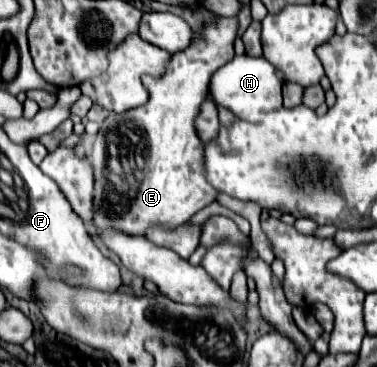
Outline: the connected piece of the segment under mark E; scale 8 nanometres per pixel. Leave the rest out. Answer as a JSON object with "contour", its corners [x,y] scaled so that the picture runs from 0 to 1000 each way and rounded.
{"contour":[[[576,49],[565,65],[549,65],[533,87],[533,98],[517,93],[512,114],[501,131],[491,131],[485,142],[469,142],[459,147],[454,169],[448,169],[448,196],[438,196],[427,213],[401,213],[401,207],[379,207],[379,229],[390,234],[395,245],[395,278],[374,294],[353,294],[353,300],[337,300],[326,311],[289,311],[284,327],[268,338],[268,354],[263,365],[252,371],[252,392],[247,392],[247,409],[241,409],[241,452],[247,452],[247,474],[252,474],[252,583],[247,583],[247,610],[263,621],[263,627],[284,627],[284,621],[305,621],[305,627],[321,627],[342,643],[385,643],[395,621],[406,616],[422,616],[422,621],[438,621],[438,627],[454,627],[454,621],[469,621],[491,605],[501,605],[501,594],[528,578],[533,567],[544,567],[549,556],[560,556],[576,534],[576,518],[565,518],[549,496],[544,496],[544,480],[538,480],[538,387],[523,376],[523,360],[517,360],[517,343],[512,343],[512,327],[517,316],[528,311],[528,289],[533,278],[544,272],[544,256],[549,256],[549,240],[554,240],[554,218],[565,207],[565,196],[576,185],[586,185],[592,174],[602,174],[613,158],[623,153],[621,112],[623,93],[629,93],[629,49]]]}

